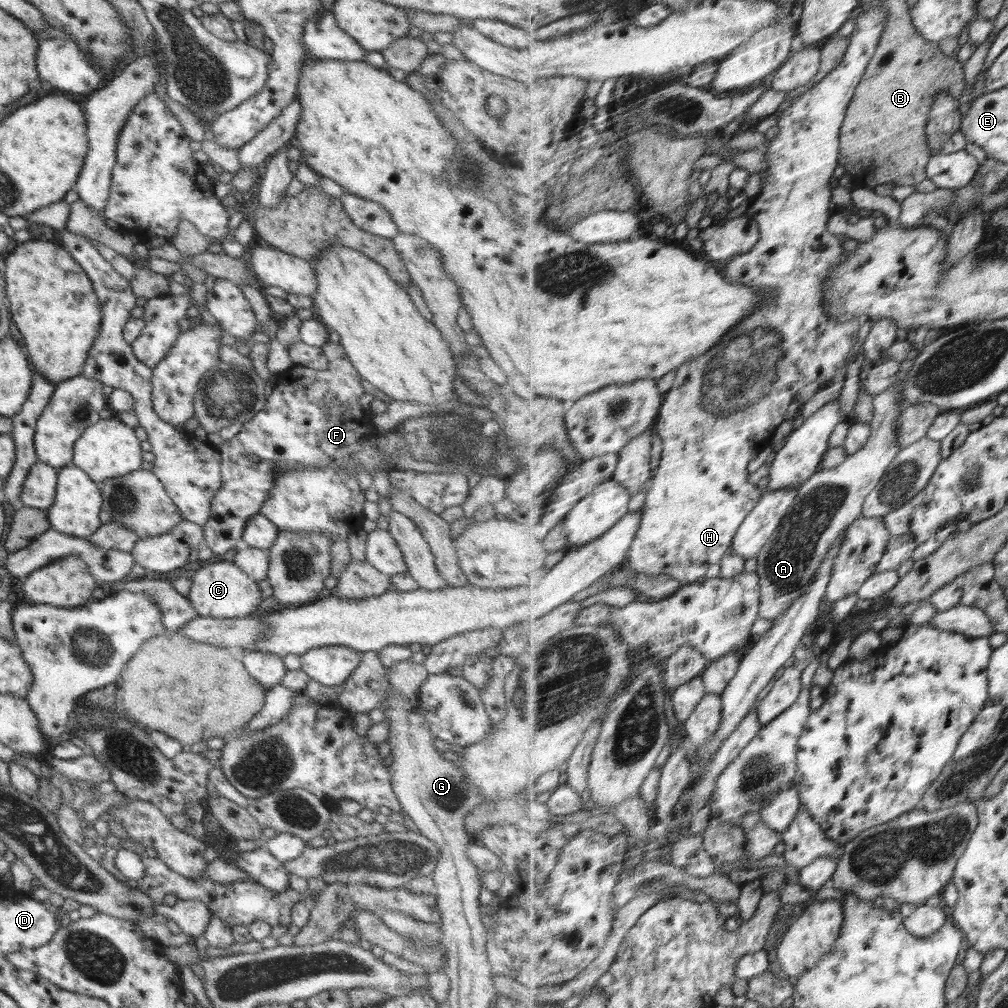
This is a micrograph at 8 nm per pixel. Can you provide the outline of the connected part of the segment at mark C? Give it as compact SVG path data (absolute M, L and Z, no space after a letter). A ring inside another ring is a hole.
M232 561L203 563L195 571L190 593L186 598L190 606L194 608L194 612L206 618L245 618L262 611L257 582Z

